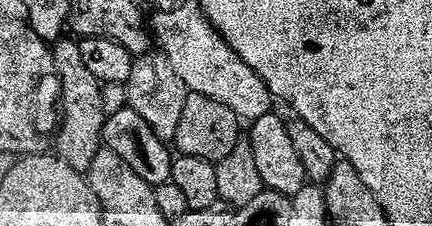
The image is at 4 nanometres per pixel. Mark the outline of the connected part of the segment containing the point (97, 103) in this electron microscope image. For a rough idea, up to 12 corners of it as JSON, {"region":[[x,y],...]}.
{"region":[[57,40],[51,68],[64,104],[54,149],[87,171],[102,147],[102,85],[75,40]]}

